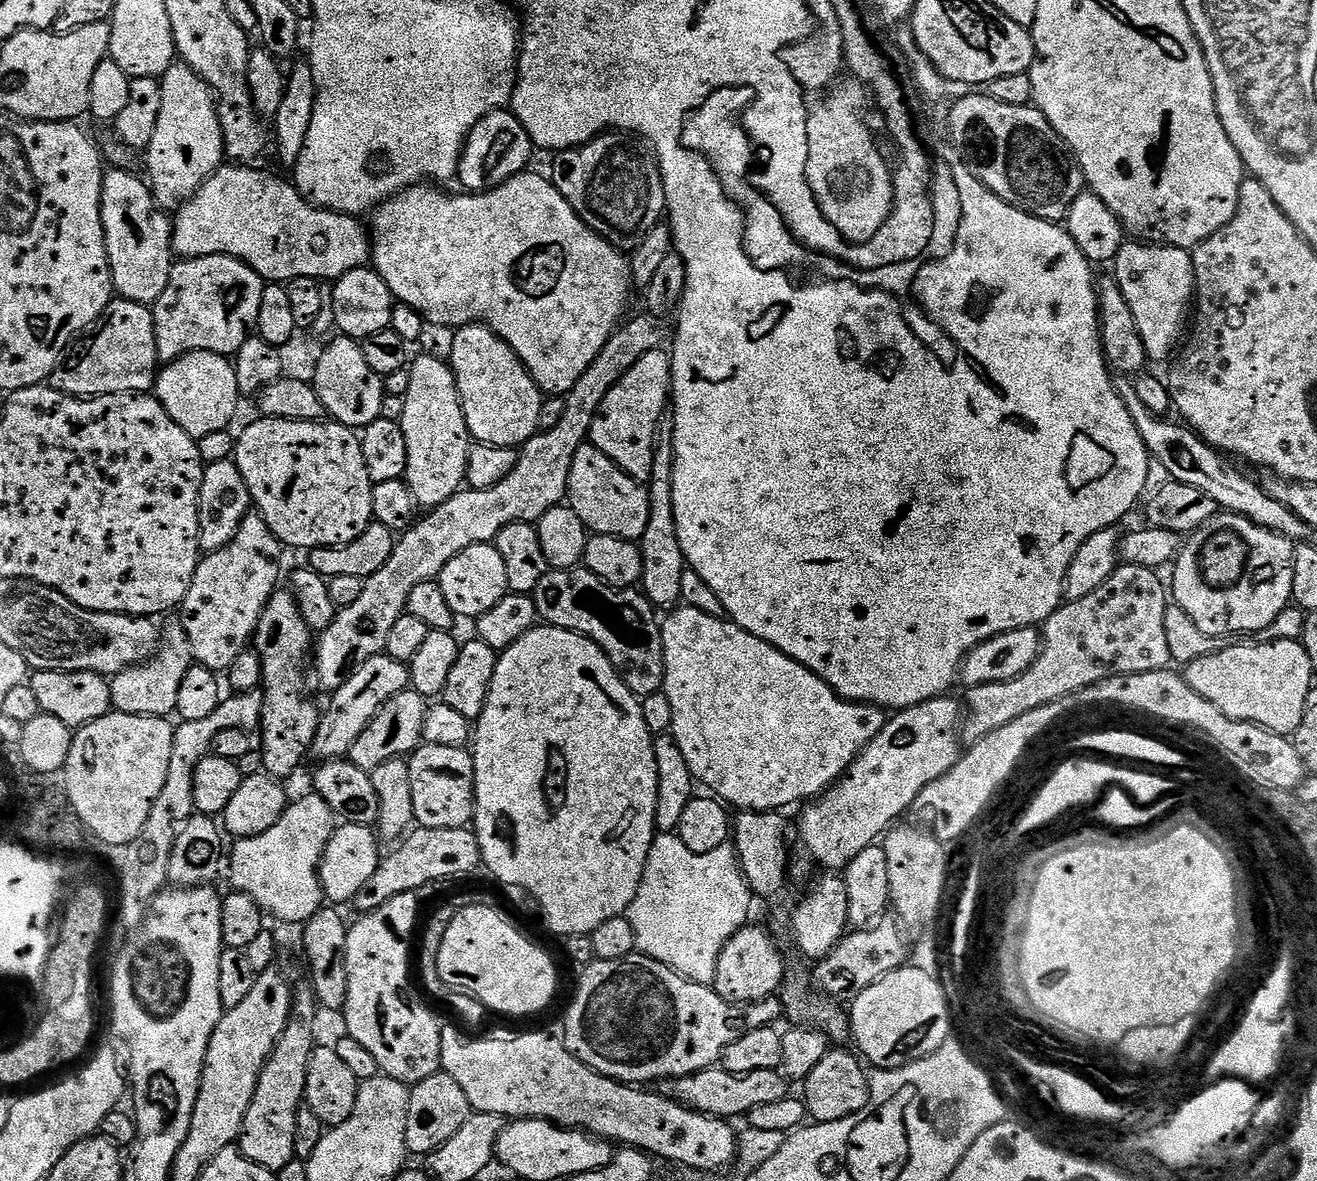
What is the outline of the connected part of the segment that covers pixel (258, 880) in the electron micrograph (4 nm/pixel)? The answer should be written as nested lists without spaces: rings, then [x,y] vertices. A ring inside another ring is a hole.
[[[309,794],[309,796],[302,797],[301,800],[293,799],[291,803],[289,803],[286,811],[284,811],[284,813],[282,814],[282,818],[278,818],[278,822],[274,826],[270,826],[270,830],[266,830],[266,834],[258,834],[257,836],[246,836],[237,839],[235,843],[233,843],[236,844],[233,846],[233,848],[231,845],[230,859],[226,864],[226,872],[229,872],[229,874],[232,875],[231,887],[237,892],[245,892],[246,894],[250,894],[250,898],[254,898],[258,902],[258,906],[260,908],[263,908],[265,913],[267,913],[267,915],[271,917],[271,919],[273,916],[273,918],[276,920],[285,920],[285,922],[288,924],[303,926],[303,924],[305,924],[317,910],[325,907],[326,901],[324,898],[324,891],[322,890],[322,886],[320,885],[320,859],[322,858],[322,854],[326,850],[326,846],[330,842],[330,838],[332,837],[333,832],[336,831],[337,827],[337,817],[332,812],[330,806],[328,806],[324,799],[321,798],[321,796]]]

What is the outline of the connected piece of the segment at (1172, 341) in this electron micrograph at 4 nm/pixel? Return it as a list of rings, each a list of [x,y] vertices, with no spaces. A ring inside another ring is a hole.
[[[1126,242],[1122,250],[1118,250],[1115,268],[1116,285],[1122,294],[1126,294],[1126,302],[1134,314],[1134,322],[1138,322],[1138,334],[1142,334],[1142,346],[1146,346],[1149,361],[1167,361],[1177,351],[1185,335],[1190,309],[1194,304],[1196,279],[1191,251],[1187,248],[1170,248],[1166,244]]]

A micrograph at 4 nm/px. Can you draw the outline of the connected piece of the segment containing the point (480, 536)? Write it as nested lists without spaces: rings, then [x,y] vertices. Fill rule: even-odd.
[[[643,315],[633,320],[625,319],[617,327],[606,346],[602,346],[598,358],[590,362],[586,374],[574,382],[574,390],[564,397],[564,413],[562,418],[558,418],[558,426],[550,426],[531,436],[522,445],[514,470],[510,470],[510,474],[506,474],[498,486],[455,492],[446,498],[446,502],[421,515],[397,539],[386,566],[364,581],[359,598],[350,606],[339,609],[334,622],[330,622],[328,629],[319,633],[315,641],[314,668],[316,664],[316,676],[325,693],[338,691],[365,662],[384,652],[386,638],[390,638],[394,622],[398,622],[398,618],[405,616],[408,611],[408,599],[414,586],[436,580],[446,562],[450,562],[450,558],[458,558],[462,550],[493,543],[502,526],[510,526],[519,520],[535,524],[542,514],[546,514],[546,510],[561,507],[565,503],[574,454],[578,454],[580,447],[591,437],[602,398],[614,390],[614,386],[623,378],[626,370],[638,362],[638,358],[657,351],[663,345],[660,343],[669,339],[670,328],[664,325],[667,323],[661,317]]]

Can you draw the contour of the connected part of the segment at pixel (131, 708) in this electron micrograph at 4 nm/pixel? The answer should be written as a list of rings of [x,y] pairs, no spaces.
[[[178,622],[163,625],[160,628],[160,646],[152,659],[111,677],[113,709],[139,716],[171,717],[178,706],[178,689],[182,686],[182,678],[186,678],[186,670],[190,670],[193,663],[190,642],[183,626]]]

